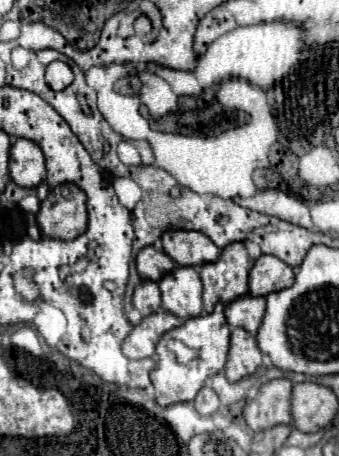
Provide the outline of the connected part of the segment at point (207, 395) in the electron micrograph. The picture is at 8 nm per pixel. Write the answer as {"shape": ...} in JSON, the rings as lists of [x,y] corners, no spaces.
{"shape":[[[204,386],[204,388],[198,392],[198,396],[196,396],[196,400],[194,400],[194,406],[196,406],[196,410],[198,410],[202,416],[210,416],[210,414],[214,414],[214,412],[220,408],[220,400],[218,400],[216,392],[214,392],[210,386]]]}

